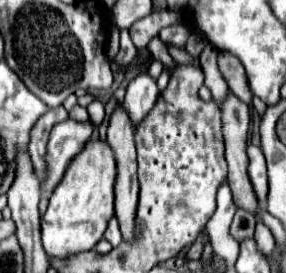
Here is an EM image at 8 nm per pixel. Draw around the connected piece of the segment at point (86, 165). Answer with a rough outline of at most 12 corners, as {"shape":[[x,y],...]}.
{"shape":[[105,140],[71,160],[41,220],[47,256],[91,250],[113,218]]}

